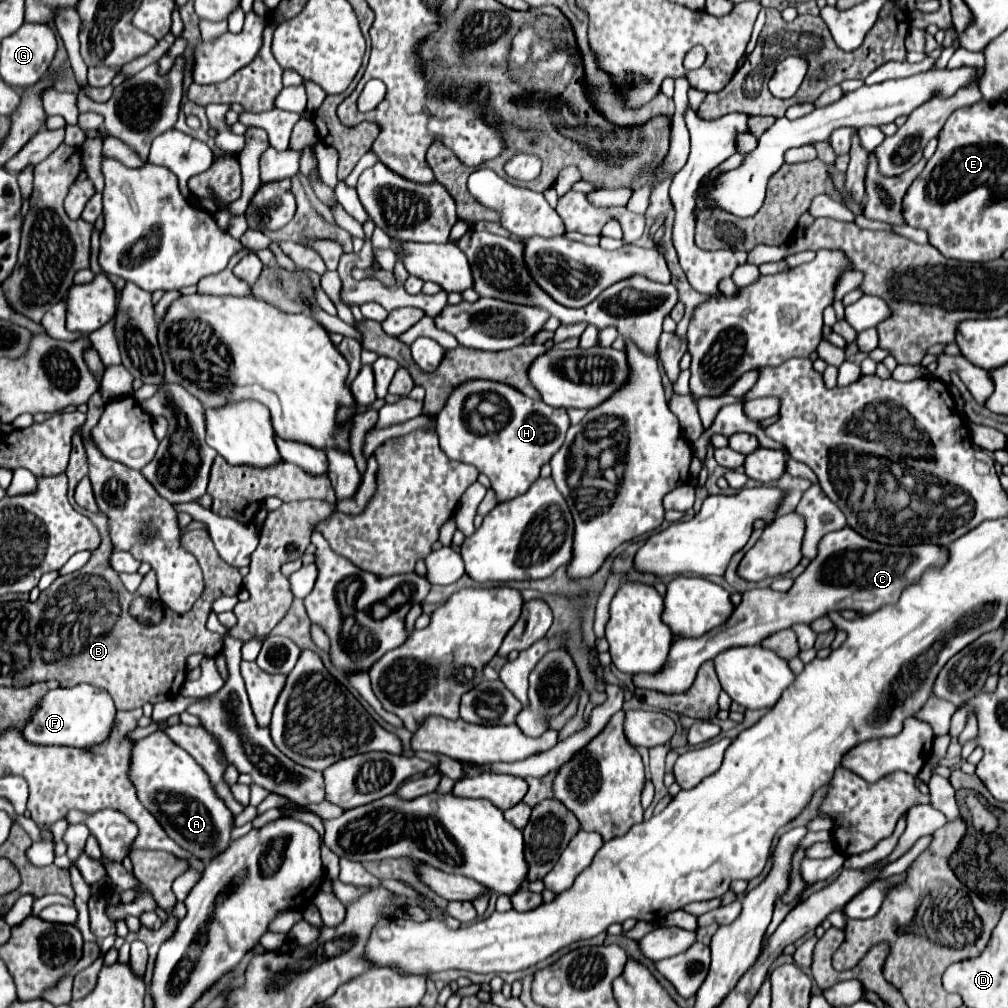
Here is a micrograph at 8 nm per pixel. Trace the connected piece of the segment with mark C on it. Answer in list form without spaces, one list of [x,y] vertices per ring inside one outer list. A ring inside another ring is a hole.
[[[848,526],[838,532],[830,532],[820,540],[818,556],[796,578],[794,586],[788,592],[776,592],[772,588],[756,588],[744,592],[742,602],[734,608],[726,624],[712,628],[710,632],[706,632],[706,636],[700,638],[680,638],[676,644],[672,644],[670,658],[666,660],[666,668],[662,672],[656,672],[654,676],[632,676],[632,684],[666,694],[686,692],[692,686],[698,668],[718,652],[734,646],[760,644],[766,636],[778,630],[790,628],[796,622],[810,624],[812,620],[826,616],[828,612],[840,612],[848,608],[870,614],[884,604],[898,602],[902,590],[914,584],[926,568],[942,564],[946,564],[946,548],[942,546],[884,546],[872,540],[864,540]]]

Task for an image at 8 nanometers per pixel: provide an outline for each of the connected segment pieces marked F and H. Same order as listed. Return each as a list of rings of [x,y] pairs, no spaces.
[[[78,684],[74,688],[56,688],[42,696],[36,712],[26,722],[26,740],[34,744],[58,744],[58,746],[94,746],[106,740],[112,728],[116,708],[112,698],[92,684]]]
[[[472,380],[458,386],[436,420],[444,454],[450,460],[472,464],[480,474],[486,474],[500,504],[522,496],[538,480],[540,468],[564,444],[570,426],[564,408],[534,404],[532,398],[518,390],[490,380]]]

